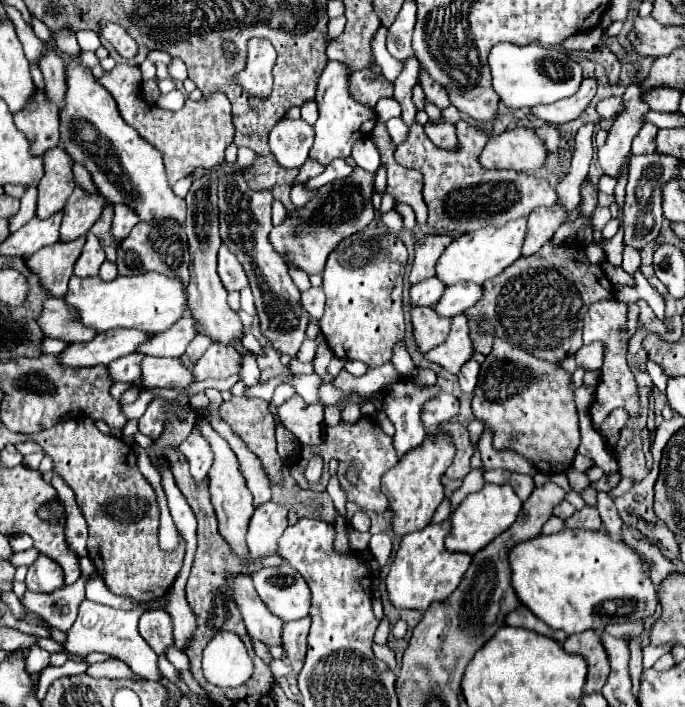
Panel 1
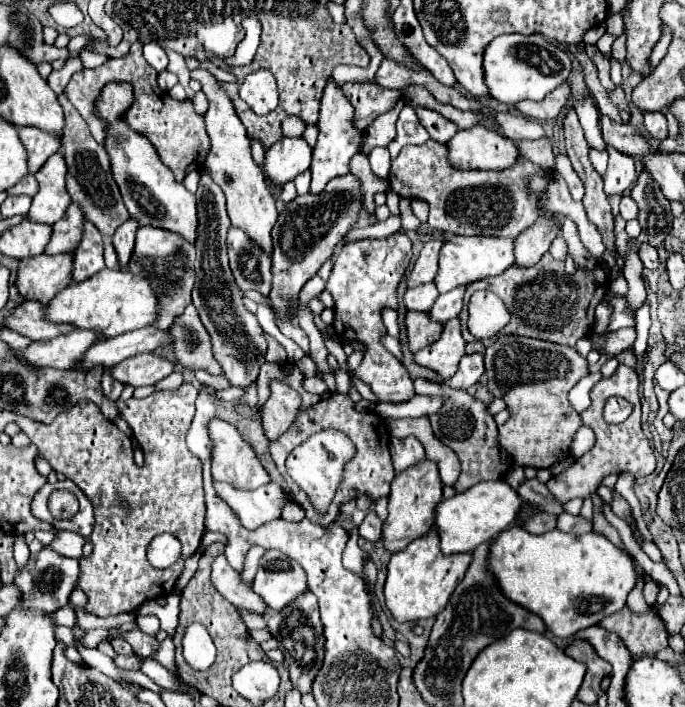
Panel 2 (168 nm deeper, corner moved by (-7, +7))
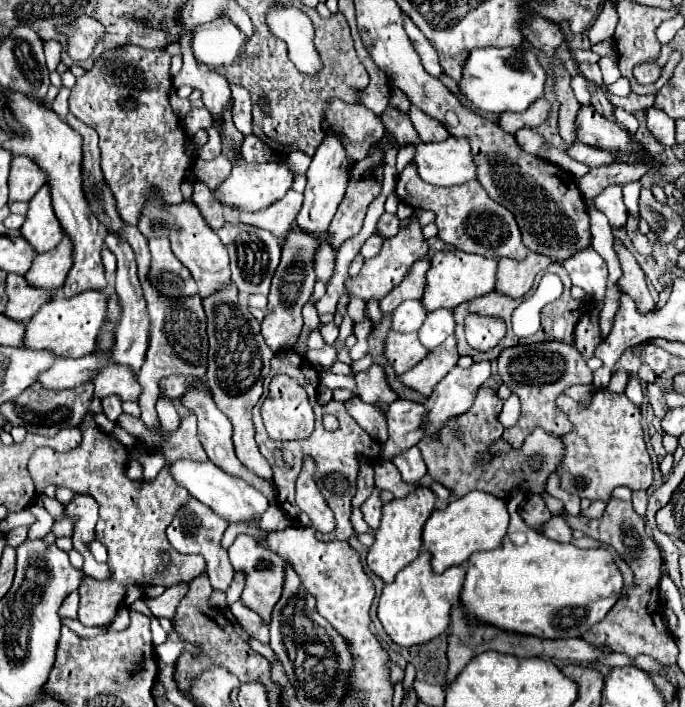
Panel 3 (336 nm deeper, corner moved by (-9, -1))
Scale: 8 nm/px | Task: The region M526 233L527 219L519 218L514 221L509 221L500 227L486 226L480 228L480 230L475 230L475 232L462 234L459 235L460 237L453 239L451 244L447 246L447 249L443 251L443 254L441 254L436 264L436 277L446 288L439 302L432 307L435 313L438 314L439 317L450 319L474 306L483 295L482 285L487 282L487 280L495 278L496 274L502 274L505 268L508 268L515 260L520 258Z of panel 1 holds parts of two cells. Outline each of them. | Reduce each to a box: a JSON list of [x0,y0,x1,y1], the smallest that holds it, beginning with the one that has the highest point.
[[436,218,527,287],[432,282,482,319]]

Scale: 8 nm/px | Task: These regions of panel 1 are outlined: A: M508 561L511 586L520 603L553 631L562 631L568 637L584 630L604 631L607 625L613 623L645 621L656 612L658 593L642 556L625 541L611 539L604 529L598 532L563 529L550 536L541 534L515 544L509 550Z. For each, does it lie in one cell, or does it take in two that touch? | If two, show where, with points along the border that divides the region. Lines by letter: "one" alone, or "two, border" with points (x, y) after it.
A: one

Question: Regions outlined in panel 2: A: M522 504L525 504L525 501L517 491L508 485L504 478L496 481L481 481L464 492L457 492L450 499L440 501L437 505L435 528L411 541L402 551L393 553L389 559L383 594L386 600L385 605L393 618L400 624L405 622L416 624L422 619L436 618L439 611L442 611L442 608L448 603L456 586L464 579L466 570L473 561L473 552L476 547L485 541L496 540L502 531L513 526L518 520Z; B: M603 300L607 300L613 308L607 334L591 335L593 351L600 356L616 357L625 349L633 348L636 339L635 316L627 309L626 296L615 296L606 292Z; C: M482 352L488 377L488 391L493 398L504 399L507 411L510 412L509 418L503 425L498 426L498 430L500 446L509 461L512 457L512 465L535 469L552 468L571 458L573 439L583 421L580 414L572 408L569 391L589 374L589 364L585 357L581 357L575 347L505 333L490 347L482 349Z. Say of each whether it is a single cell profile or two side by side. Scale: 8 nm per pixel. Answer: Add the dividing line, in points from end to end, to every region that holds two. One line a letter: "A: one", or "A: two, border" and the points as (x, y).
A: two, border (435, 527), (439, 535), (440, 549), (445, 554), (472, 552)
B: two, border (634, 327), (621, 327), (607, 332)
C: one

